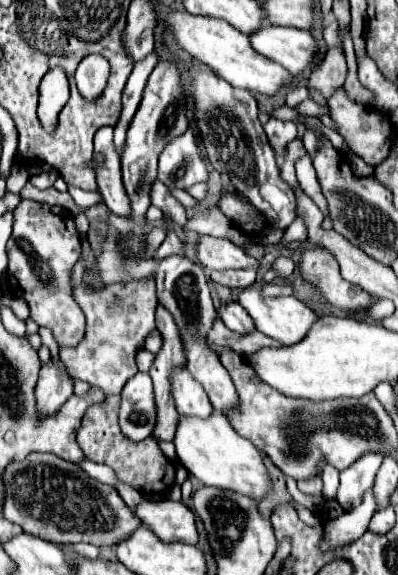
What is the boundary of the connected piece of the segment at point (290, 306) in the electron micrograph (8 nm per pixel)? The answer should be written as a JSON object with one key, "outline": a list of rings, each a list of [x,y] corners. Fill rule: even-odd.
{"outline":[[[255,285],[241,291],[239,303],[253,317],[253,321],[255,321],[255,325],[257,325],[257,329],[261,333],[269,335],[271,339],[281,341],[283,345],[295,345],[297,341],[301,341],[309,333],[313,323],[319,319],[319,315],[313,309],[309,309],[303,301],[299,301],[297,297],[273,297],[273,299],[267,299],[267,297],[261,295],[261,289],[255,289]]]}

